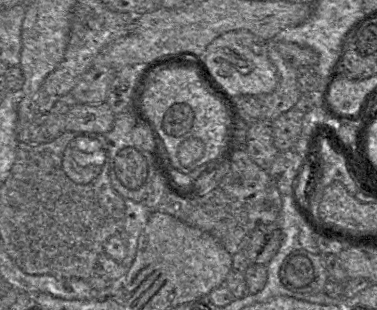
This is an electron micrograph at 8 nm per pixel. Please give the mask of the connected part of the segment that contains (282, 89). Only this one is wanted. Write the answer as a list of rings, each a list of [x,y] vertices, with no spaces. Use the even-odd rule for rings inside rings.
[[[274,41],[268,42],[268,56],[278,72],[274,91],[257,95],[261,108],[261,120],[271,122],[280,114],[293,109],[301,96],[297,82],[297,68],[288,64],[277,51]]]

